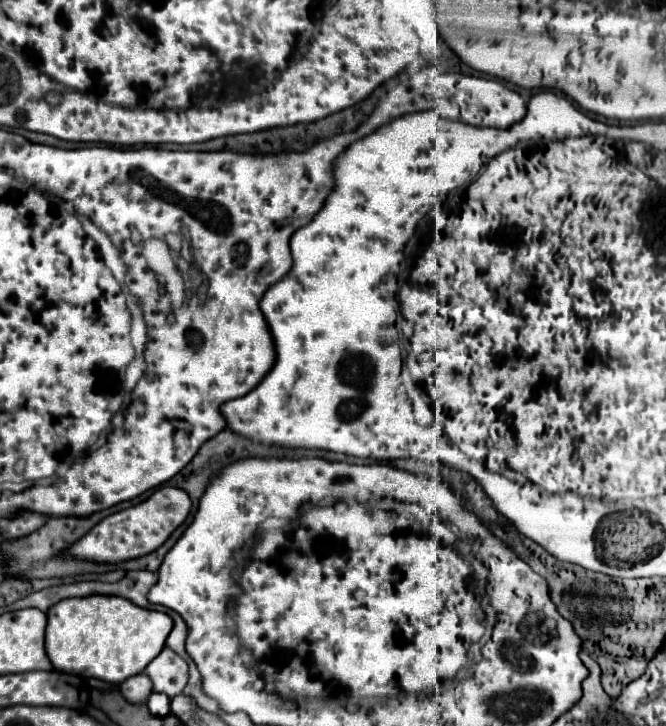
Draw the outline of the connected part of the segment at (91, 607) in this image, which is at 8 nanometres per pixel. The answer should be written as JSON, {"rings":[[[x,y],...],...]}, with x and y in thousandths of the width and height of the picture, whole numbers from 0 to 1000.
{"rings":[[[135,820],[93,825],[72,839],[69,899],[87,924],[183,941],[216,924],[216,919],[243,897],[255,869],[258,853],[249,844],[213,839],[186,822]]]}

